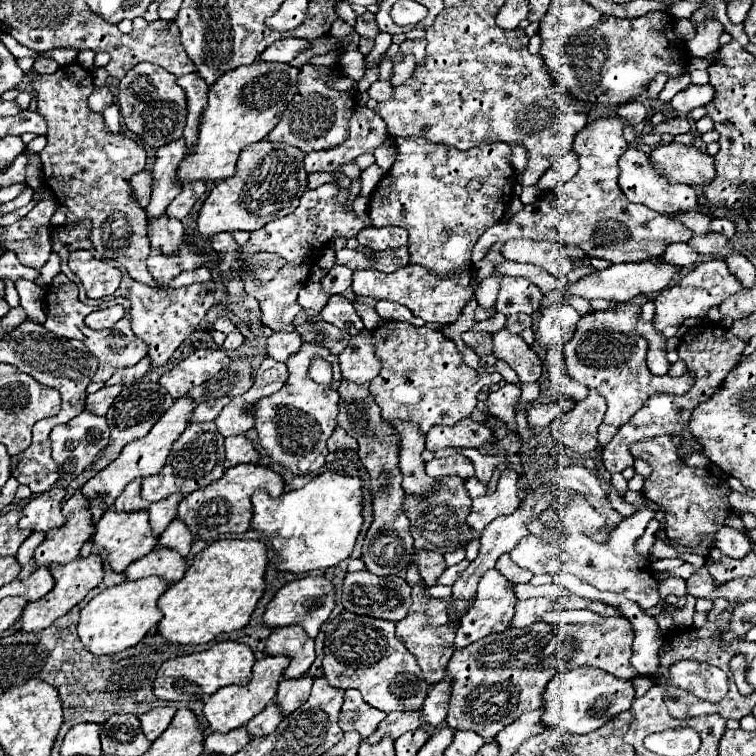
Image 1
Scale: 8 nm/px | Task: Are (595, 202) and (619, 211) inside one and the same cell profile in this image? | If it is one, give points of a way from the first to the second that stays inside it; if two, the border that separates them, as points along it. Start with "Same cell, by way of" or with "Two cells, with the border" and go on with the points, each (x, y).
Same cell, by way of (608, 203)

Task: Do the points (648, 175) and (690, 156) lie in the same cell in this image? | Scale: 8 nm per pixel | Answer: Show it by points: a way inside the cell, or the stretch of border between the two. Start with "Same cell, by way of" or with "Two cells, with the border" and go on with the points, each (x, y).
Two cells, with the border (649, 155), (651, 165), (669, 181), (676, 184), (694, 186)

